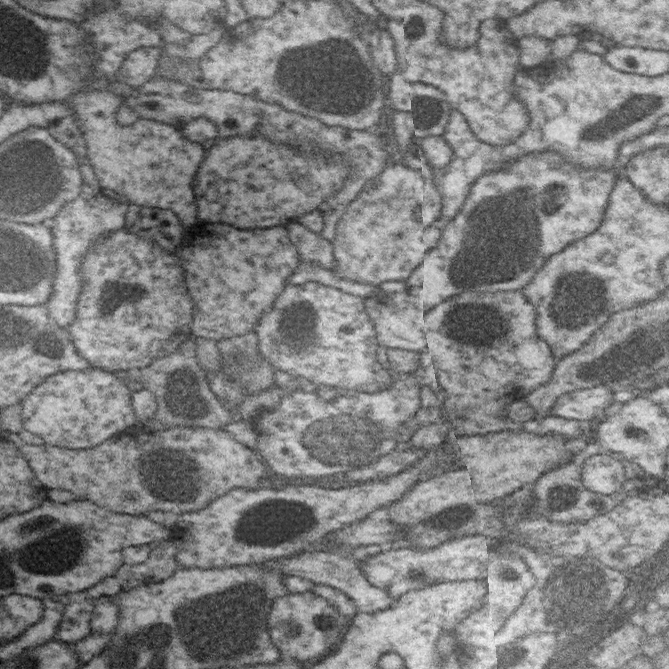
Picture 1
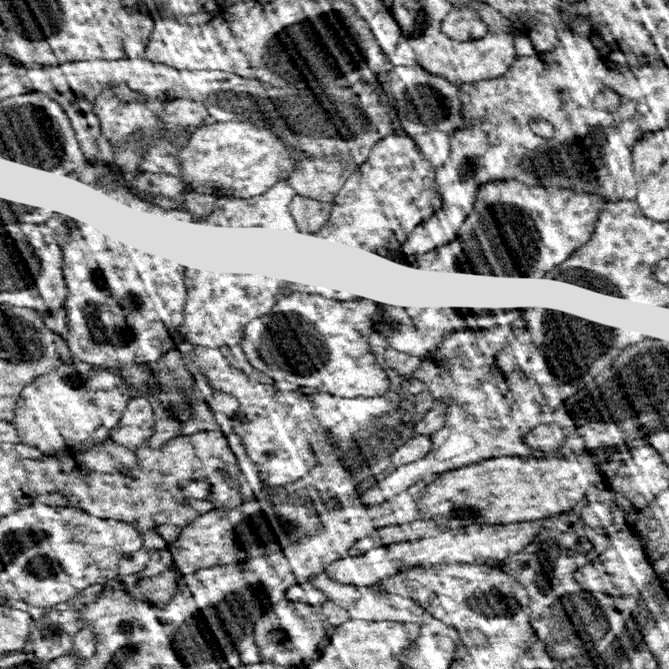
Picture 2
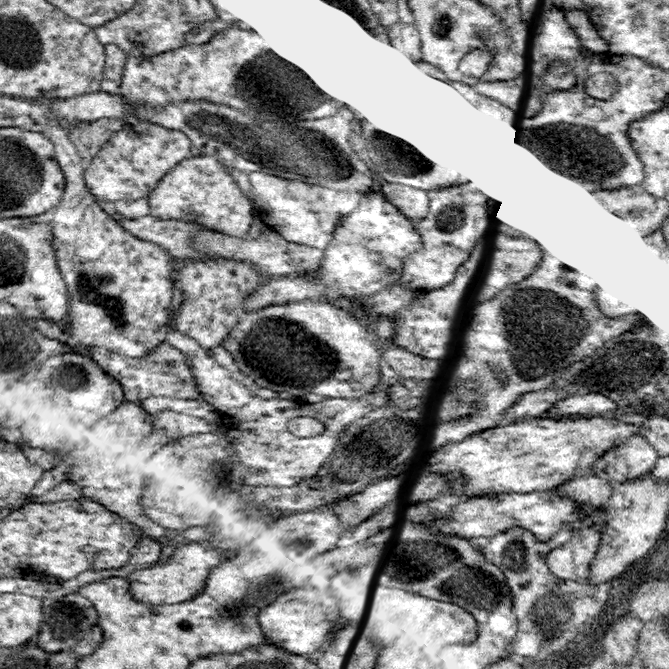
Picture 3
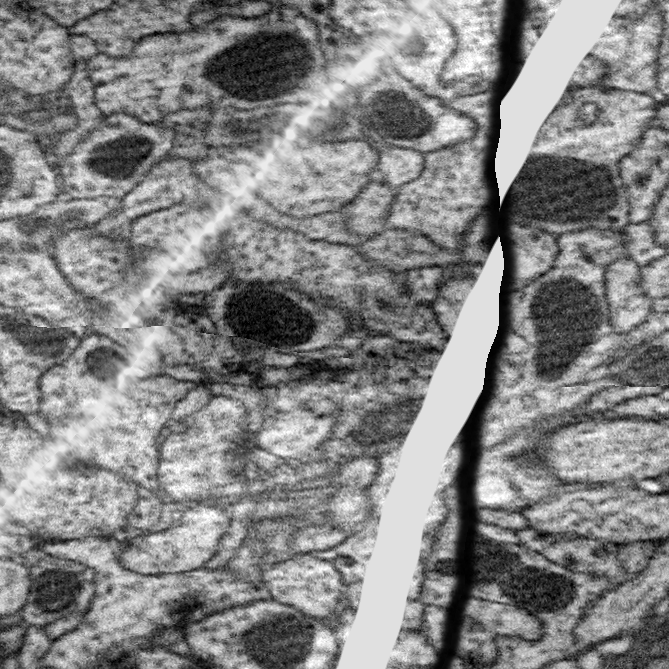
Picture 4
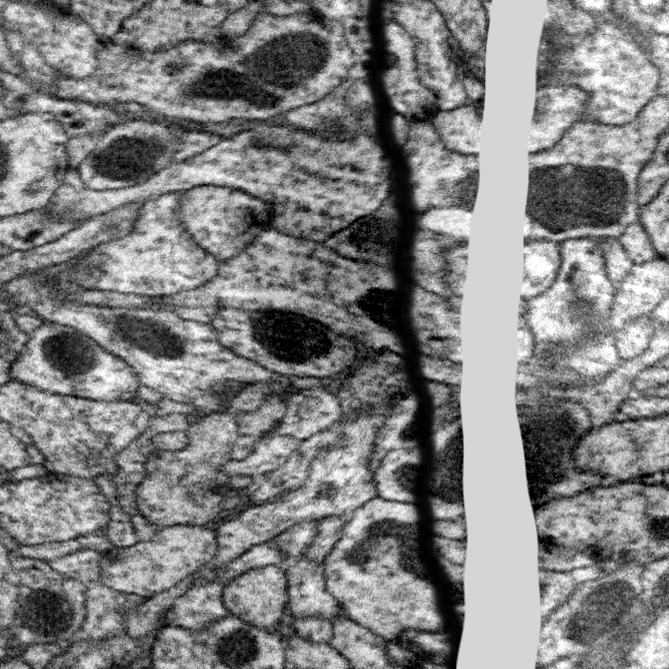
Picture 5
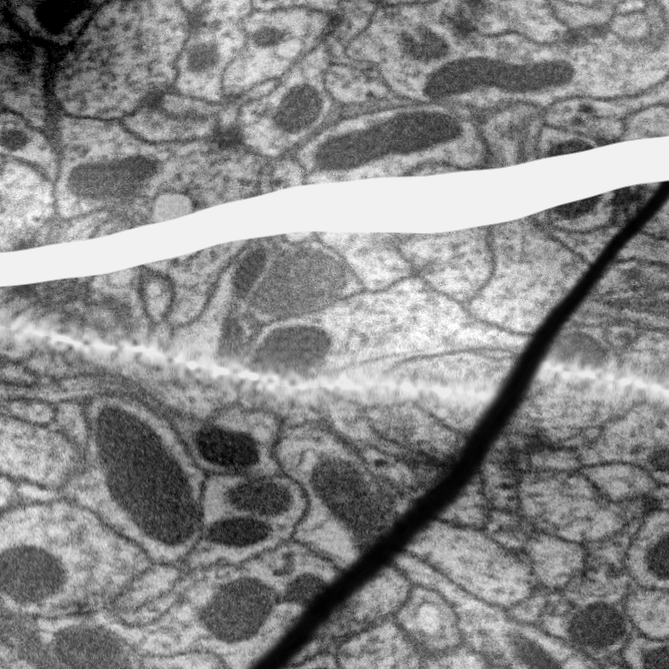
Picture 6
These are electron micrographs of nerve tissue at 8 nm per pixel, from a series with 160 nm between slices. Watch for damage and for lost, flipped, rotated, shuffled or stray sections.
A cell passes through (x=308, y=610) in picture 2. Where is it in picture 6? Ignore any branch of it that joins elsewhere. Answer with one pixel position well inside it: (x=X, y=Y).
(x=372, y=589)

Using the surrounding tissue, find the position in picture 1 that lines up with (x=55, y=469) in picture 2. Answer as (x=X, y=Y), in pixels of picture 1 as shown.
(x=63, y=459)

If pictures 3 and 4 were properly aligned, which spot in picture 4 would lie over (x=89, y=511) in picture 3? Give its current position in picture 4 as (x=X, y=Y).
(x=99, y=474)

